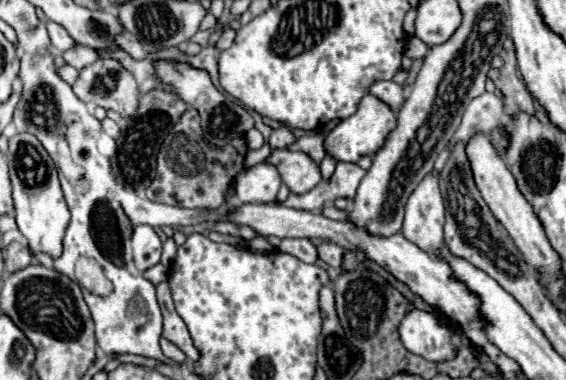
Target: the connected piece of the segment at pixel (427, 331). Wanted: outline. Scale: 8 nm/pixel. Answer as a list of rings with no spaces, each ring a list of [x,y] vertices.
[[[410,310],[400,322],[398,334],[404,346],[432,362],[450,360],[454,356],[454,344],[450,340],[450,328],[440,324],[436,314],[422,310]]]

